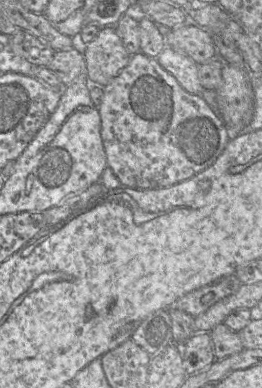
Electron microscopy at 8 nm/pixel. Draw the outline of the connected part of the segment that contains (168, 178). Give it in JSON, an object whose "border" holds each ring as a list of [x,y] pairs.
{"border":[[[142,52],[133,54],[128,65],[104,87],[103,100],[98,110],[101,117],[101,137],[107,156],[107,164],[120,182],[130,188],[167,187],[187,180],[212,165],[232,138],[232,133],[226,127],[218,112],[213,110],[201,95],[194,95],[185,91],[176,78],[166,71],[156,58],[149,57]]]}

